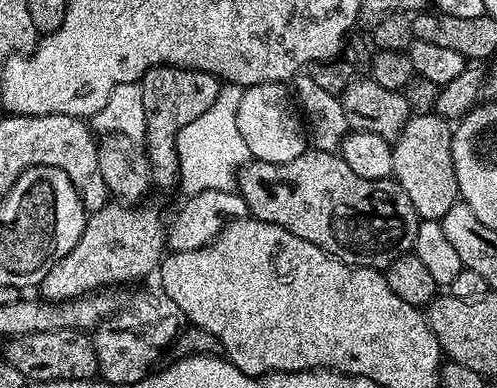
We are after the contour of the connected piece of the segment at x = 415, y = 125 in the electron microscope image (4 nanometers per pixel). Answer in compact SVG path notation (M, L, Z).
M435 111L421 115L410 115L405 128L393 144L393 175L403 190L407 190L407 198L411 198L411 206L415 206L417 215L422 220L439 220L459 202L457 179L455 178L455 162L453 161L453 128L450 121L438 116Z

